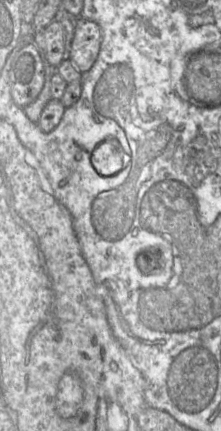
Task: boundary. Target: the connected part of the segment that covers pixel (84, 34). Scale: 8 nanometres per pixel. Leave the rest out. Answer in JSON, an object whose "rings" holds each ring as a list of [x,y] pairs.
{"rings":[[[83,17],[77,19],[68,59],[82,74],[88,72],[96,62],[102,37],[102,29],[95,21]]]}

